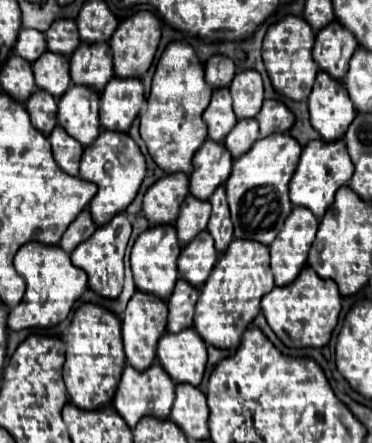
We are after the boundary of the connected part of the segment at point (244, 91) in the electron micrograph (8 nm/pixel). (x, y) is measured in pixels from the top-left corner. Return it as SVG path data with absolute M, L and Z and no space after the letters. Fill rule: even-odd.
M244 70L238 72L230 84L232 100L234 100L234 114L238 120L242 118L254 118L264 100L264 88L262 88L262 76L256 70Z

